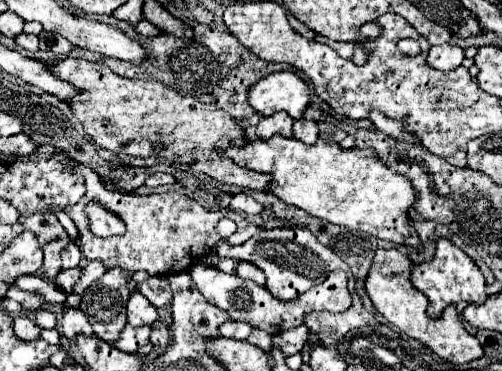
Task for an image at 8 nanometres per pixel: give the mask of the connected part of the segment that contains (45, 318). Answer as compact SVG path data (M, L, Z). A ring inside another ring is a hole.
M38 310L38 312L34 312L34 320L36 320L36 324L40 326L40 328L54 328L56 326L56 318L54 318L54 314L52 312L48 312L48 310Z

